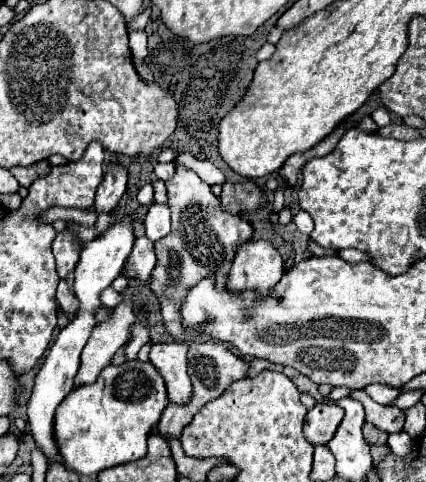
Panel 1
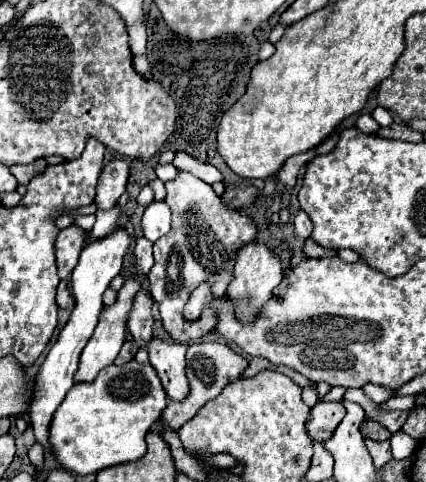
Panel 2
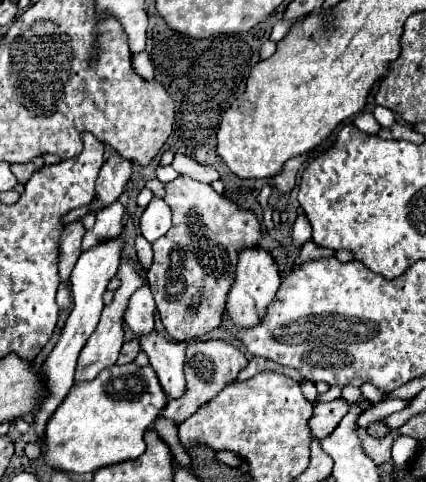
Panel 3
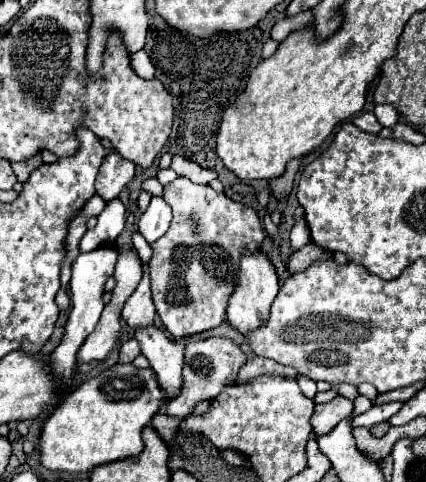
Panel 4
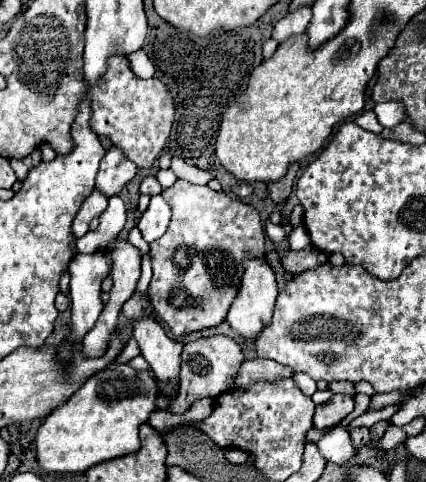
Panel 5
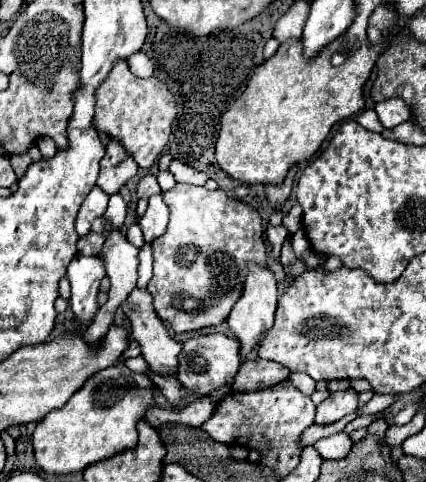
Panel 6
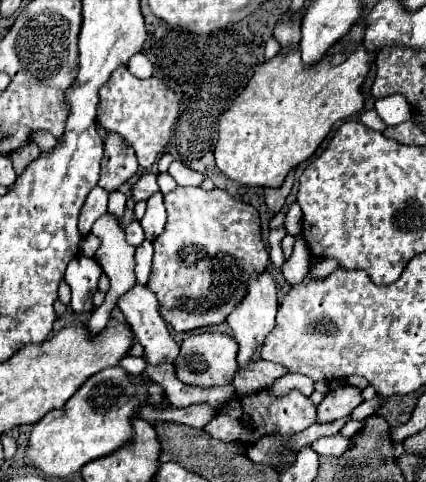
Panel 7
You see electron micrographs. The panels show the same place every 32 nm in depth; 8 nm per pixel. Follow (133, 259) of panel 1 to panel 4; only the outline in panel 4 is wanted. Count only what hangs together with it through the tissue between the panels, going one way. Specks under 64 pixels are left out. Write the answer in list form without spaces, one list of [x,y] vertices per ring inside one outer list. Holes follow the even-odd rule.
[[[134,234],[134,236],[132,236],[132,246],[138,250],[138,254],[140,254],[142,262],[148,262],[148,260],[150,260],[152,250],[150,250],[150,244],[144,240],[144,236],[142,236],[142,234]]]

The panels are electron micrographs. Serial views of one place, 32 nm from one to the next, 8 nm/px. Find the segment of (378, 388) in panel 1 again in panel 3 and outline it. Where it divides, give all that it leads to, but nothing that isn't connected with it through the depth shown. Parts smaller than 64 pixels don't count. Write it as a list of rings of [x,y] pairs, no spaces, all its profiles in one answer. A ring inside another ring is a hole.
[[[362,384],[360,390],[362,390],[364,398],[368,398],[372,404],[376,404],[376,402],[380,402],[384,398],[384,392],[378,392],[378,388],[372,386],[372,384]]]

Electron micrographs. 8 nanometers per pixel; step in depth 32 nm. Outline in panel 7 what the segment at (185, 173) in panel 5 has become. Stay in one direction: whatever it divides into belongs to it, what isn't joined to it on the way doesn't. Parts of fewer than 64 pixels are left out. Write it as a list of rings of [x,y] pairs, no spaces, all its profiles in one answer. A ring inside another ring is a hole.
[[[172,162],[168,168],[168,174],[178,182],[178,186],[200,186],[204,180],[200,172],[194,172],[180,162]]]

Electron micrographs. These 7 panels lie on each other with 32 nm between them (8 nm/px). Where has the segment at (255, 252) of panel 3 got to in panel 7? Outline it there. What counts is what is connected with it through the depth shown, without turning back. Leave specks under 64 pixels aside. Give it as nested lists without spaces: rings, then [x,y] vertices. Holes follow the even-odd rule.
[[[262,272],[262,274],[252,278],[252,282],[248,284],[246,298],[228,316],[228,326],[232,328],[232,334],[234,334],[234,338],[236,338],[238,346],[240,346],[238,348],[238,368],[240,370],[246,368],[254,360],[254,354],[262,346],[264,338],[268,336],[268,332],[272,332],[272,328],[276,324],[276,312],[278,312],[276,284],[274,284],[274,280],[272,280],[272,276],[268,272]]]

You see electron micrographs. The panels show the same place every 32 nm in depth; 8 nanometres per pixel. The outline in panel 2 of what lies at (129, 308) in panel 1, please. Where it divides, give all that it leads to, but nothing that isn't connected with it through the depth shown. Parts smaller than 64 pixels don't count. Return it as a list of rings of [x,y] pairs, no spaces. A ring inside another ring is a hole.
[[[126,268],[122,270],[120,276],[122,276],[126,282],[124,282],[124,286],[118,290],[116,302],[114,302],[112,306],[104,306],[104,310],[102,310],[102,318],[100,318],[96,330],[94,330],[92,336],[81,352],[78,369],[74,376],[75,384],[92,382],[92,380],[98,376],[98,372],[100,372],[102,368],[114,364],[114,360],[116,360],[116,356],[118,356],[118,352],[120,352],[120,348],[122,348],[122,344],[124,344],[124,338],[126,338],[126,320],[128,320],[128,312],[130,312],[132,296],[140,290],[142,284],[140,284],[140,280],[138,280],[136,276],[132,276],[132,272],[128,272]]]

